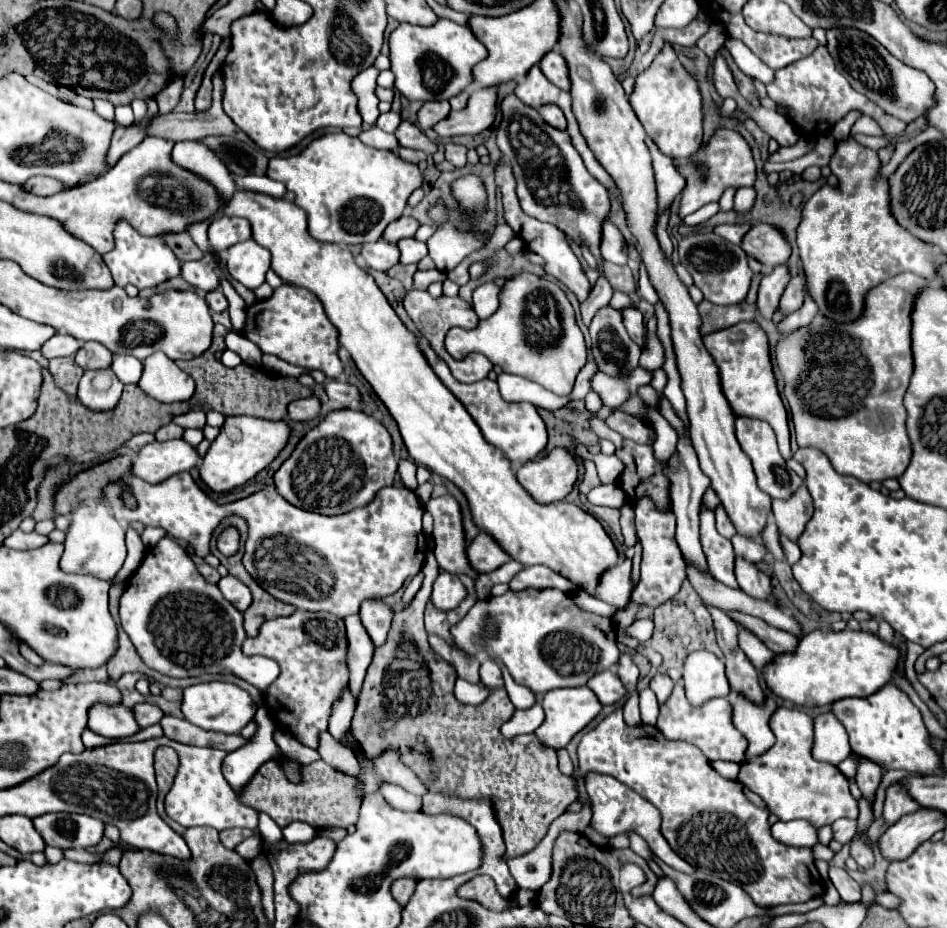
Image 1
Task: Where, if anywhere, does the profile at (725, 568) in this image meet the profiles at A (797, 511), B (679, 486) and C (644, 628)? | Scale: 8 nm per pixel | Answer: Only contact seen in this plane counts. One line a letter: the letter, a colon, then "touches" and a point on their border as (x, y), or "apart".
A: apart
B: touches (701, 542)
C: apart

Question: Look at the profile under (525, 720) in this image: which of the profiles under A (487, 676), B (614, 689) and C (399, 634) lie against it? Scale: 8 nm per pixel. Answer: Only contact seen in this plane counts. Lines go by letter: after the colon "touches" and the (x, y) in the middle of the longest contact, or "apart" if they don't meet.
A: apart
B: apart
C: touches (516, 735)

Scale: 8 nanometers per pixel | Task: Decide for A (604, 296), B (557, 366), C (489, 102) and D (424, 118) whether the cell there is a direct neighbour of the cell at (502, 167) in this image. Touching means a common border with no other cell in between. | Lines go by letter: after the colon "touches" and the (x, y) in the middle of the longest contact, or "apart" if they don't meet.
A: touches (587, 294)
B: touches (556, 281)
C: apart
D: apart

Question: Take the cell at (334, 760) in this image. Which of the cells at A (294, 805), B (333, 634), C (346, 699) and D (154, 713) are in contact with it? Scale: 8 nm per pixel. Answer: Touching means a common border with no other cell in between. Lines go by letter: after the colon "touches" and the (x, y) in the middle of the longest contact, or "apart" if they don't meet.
A: touches (337, 769)
B: touches (319, 739)
C: touches (333, 736)
D: apart

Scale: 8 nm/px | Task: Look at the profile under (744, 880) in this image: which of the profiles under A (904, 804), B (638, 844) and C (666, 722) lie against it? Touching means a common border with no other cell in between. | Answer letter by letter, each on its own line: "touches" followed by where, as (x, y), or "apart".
A: apart
B: apart
C: touches (684, 741)

